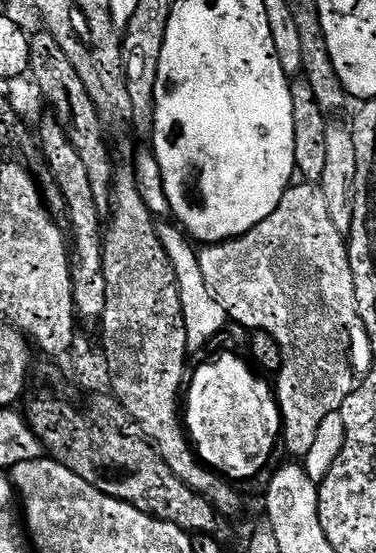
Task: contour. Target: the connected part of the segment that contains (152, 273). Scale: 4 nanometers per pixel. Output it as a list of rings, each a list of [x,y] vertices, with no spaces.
[[[118,165],[113,171],[113,201],[103,241],[105,247],[101,275],[107,280],[107,308],[103,308],[103,316],[99,319],[100,349],[106,356],[110,376],[113,378],[112,395],[120,400],[122,408],[140,426],[141,433],[157,449],[157,455],[167,464],[167,468],[171,468],[171,472],[175,472],[175,476],[179,476],[183,484],[187,484],[197,494],[202,494],[216,508],[218,514],[232,520],[241,510],[241,498],[237,495],[236,488],[228,486],[224,477],[218,476],[198,461],[183,425],[182,411],[177,411],[177,397],[182,397],[183,387],[187,382],[185,354],[190,353],[187,328],[183,324],[183,304],[179,300],[175,268],[167,252],[163,252],[163,244],[159,244],[157,222],[143,202],[143,196],[139,194],[139,184],[132,165]]]

